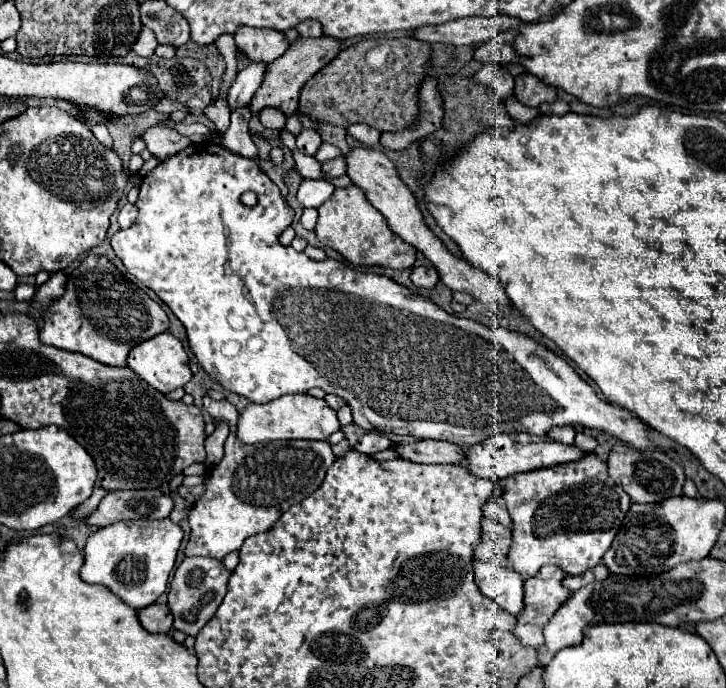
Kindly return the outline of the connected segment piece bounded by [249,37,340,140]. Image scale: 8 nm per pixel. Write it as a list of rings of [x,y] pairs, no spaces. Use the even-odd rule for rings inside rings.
[[[300,37],[298,41],[290,43],[288,51],[266,67],[264,81],[262,81],[260,89],[252,97],[252,103],[249,105],[250,111],[252,111],[252,119],[249,121],[250,130],[262,133],[268,140],[276,140],[279,135],[278,132],[268,130],[260,123],[260,119],[258,119],[260,111],[266,109],[266,107],[274,107],[274,109],[280,109],[286,117],[294,115],[296,109],[298,109],[300,91],[306,85],[306,81],[310,77],[314,77],[324,65],[328,65],[328,61],[332,61],[338,51],[340,51],[340,43],[336,39],[332,39],[332,37],[318,37],[318,39]]]

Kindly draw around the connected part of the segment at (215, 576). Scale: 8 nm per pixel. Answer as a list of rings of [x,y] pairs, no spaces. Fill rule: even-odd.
[[[186,557],[184,561],[178,565],[174,579],[170,583],[168,607],[174,615],[174,629],[196,637],[200,633],[200,629],[212,619],[212,615],[220,607],[220,603],[228,591],[230,571],[224,567],[222,561],[216,561],[210,557]],[[182,621],[188,621],[188,625],[182,625]],[[190,621],[198,621],[198,623],[190,623]]]

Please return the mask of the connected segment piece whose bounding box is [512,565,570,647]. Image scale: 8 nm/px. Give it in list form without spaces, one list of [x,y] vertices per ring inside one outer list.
[[[542,565],[534,577],[528,577],[524,581],[524,609],[518,615],[516,625],[512,629],[512,633],[514,633],[514,637],[518,637],[520,645],[524,645],[524,647],[542,647],[544,645],[544,635],[542,635],[544,625],[550,621],[550,617],[556,613],[556,609],[570,595],[570,591],[564,589],[562,579],[564,579],[564,573],[560,569],[556,569],[556,565]]]

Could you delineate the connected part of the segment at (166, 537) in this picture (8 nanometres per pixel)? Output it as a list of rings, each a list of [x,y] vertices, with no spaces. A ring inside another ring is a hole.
[[[170,519],[118,521],[114,525],[102,527],[88,537],[88,543],[84,547],[84,565],[80,567],[80,577],[86,583],[108,587],[114,595],[124,599],[132,609],[140,611],[156,603],[156,599],[166,591],[182,535],[184,535],[182,529]]]

